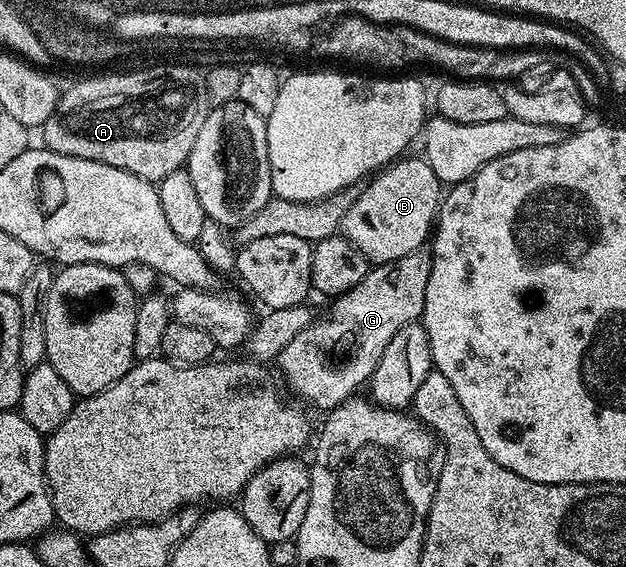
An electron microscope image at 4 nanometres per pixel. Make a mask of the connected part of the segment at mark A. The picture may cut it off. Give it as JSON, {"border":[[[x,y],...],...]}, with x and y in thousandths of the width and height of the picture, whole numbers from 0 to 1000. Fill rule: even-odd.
{"border":[[[238,116],[233,123],[212,123],[208,131],[165,131],[171,127],[155,127],[150,138],[136,138],[131,145],[123,145],[118,152],[102,153],[101,164],[96,168],[96,173],[91,180],[91,190],[83,201],[83,205],[72,215],[69,224],[69,235],[72,235],[72,250],[70,256],[77,263],[86,265],[91,272],[99,272],[101,275],[113,275],[115,279],[137,279],[139,282],[152,282],[158,289],[171,289],[177,296],[190,296],[196,303],[209,303],[216,310],[222,310],[228,317],[243,321],[246,325],[256,325],[267,310],[273,310],[273,303],[291,298],[300,287],[302,277],[305,275],[305,261],[312,261],[312,240],[318,240],[318,226],[324,226],[324,212],[331,212],[334,196],[337,192],[337,182],[334,178],[334,157],[327,146],[329,132],[326,129],[319,131],[308,116]]]}

